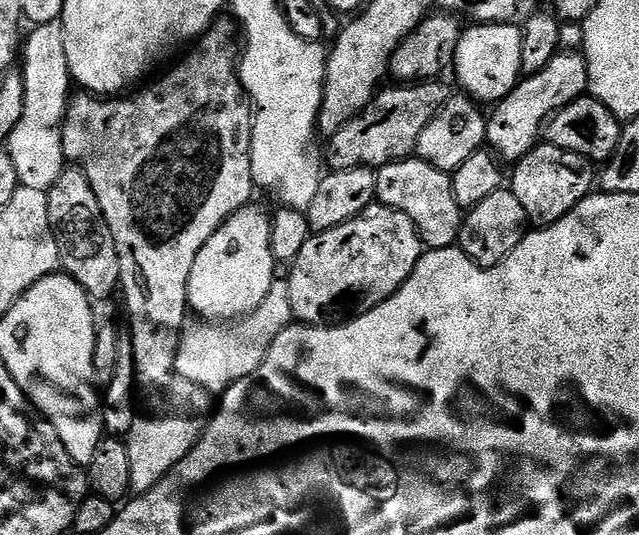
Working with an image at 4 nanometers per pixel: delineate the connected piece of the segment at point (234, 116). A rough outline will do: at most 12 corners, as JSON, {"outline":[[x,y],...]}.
{"outline":[[232,20],[154,85],[70,96],[161,389],[195,255],[255,194]]}

